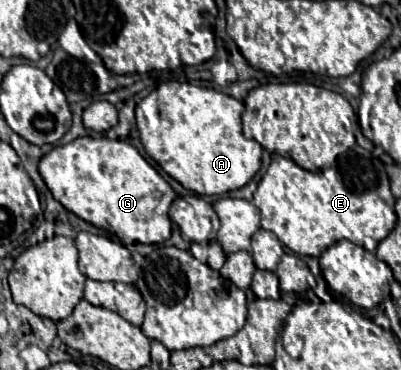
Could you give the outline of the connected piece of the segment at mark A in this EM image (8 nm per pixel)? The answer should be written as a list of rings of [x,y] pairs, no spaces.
[[[162,83],[136,107],[140,141],[146,153],[188,191],[222,195],[244,187],[260,169],[262,147],[242,135],[244,103],[214,89],[190,83]]]

